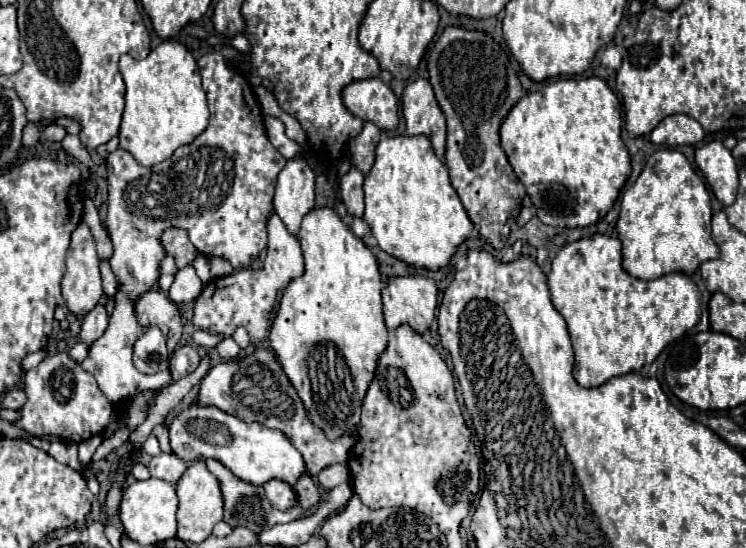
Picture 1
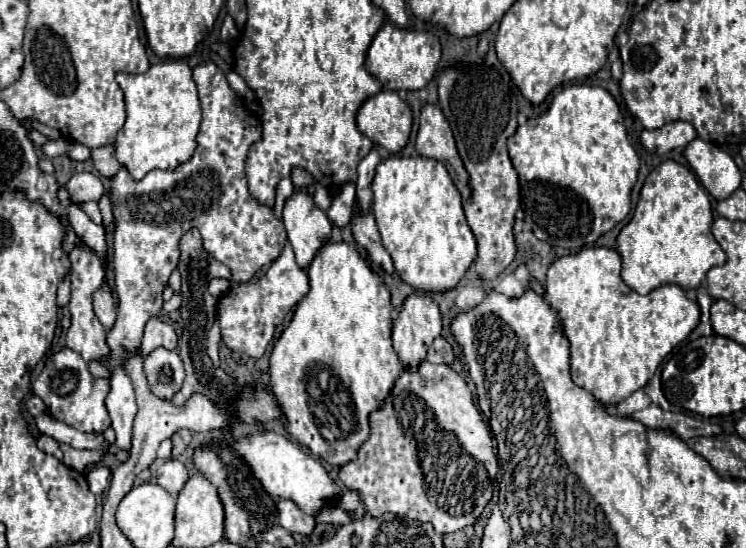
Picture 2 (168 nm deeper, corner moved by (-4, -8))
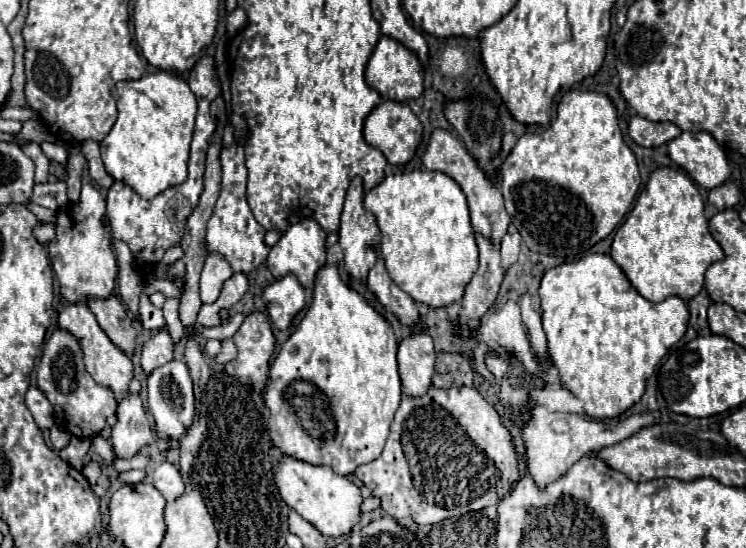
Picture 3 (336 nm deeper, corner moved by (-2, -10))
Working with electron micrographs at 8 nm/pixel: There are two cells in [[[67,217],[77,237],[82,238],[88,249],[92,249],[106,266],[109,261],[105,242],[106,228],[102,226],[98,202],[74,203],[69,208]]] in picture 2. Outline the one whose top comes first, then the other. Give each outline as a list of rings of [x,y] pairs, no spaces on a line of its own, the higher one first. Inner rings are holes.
[[[98,202],[78,203],[78,205],[85,211],[85,214],[89,216],[90,220],[92,220],[95,224],[102,225],[102,215]]]
[[[74,203],[69,212],[67,212],[68,222],[71,229],[74,230],[77,237],[82,238],[88,249],[92,249],[100,258],[104,266],[108,259],[107,244],[105,242],[106,228],[100,224],[95,224],[90,220],[85,211],[79,207],[78,203]]]

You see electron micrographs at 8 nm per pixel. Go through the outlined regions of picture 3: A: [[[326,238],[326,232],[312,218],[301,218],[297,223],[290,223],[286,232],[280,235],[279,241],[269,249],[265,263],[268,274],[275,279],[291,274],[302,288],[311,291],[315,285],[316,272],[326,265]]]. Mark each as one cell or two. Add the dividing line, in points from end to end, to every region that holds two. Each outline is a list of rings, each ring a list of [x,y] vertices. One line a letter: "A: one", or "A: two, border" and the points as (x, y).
A: one

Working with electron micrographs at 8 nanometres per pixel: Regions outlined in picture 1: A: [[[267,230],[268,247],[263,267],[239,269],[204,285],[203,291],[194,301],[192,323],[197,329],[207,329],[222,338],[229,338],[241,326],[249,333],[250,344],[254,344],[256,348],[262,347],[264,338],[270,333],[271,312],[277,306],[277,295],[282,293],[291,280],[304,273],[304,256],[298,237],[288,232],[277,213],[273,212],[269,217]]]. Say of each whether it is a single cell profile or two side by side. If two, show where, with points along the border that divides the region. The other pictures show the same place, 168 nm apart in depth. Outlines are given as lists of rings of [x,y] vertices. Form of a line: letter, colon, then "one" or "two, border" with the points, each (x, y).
A: one

